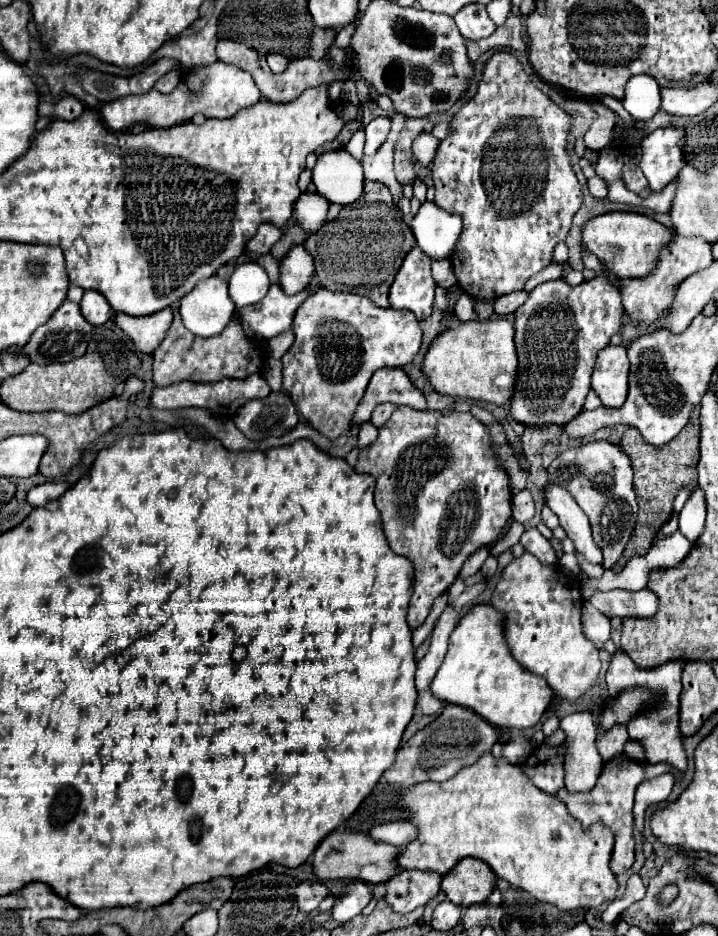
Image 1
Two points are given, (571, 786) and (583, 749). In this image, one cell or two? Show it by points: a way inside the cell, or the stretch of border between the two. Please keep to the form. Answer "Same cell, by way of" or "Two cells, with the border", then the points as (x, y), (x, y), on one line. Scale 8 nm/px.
Same cell, by way of (576, 767)

